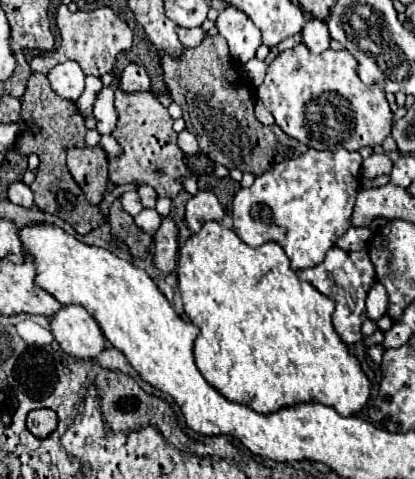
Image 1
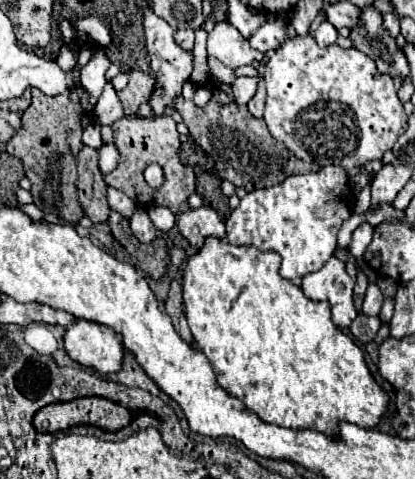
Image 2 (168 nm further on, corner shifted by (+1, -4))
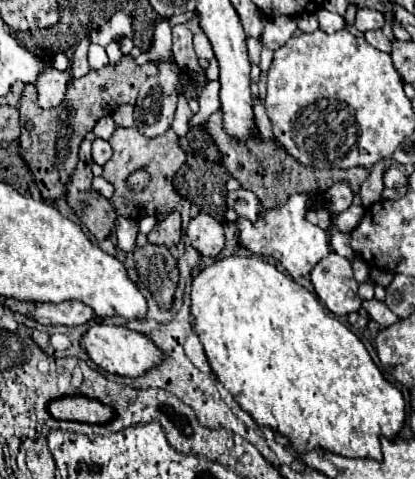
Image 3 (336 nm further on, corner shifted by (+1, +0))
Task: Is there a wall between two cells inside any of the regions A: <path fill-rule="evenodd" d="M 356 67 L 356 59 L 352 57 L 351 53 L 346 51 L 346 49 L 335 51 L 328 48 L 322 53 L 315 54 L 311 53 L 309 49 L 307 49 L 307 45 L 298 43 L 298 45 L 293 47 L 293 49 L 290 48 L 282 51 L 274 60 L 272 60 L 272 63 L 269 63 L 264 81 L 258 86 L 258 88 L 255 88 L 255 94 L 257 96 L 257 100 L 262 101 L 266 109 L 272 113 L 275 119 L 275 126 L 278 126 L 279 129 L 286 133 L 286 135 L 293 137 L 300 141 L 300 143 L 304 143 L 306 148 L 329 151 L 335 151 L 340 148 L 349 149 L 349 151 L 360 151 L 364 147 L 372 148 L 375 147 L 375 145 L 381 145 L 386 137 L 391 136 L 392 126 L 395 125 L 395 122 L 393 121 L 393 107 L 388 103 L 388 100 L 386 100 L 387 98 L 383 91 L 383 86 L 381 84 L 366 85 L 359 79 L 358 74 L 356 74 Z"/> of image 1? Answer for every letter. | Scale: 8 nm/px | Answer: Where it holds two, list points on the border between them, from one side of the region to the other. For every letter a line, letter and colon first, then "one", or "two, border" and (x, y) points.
A: one

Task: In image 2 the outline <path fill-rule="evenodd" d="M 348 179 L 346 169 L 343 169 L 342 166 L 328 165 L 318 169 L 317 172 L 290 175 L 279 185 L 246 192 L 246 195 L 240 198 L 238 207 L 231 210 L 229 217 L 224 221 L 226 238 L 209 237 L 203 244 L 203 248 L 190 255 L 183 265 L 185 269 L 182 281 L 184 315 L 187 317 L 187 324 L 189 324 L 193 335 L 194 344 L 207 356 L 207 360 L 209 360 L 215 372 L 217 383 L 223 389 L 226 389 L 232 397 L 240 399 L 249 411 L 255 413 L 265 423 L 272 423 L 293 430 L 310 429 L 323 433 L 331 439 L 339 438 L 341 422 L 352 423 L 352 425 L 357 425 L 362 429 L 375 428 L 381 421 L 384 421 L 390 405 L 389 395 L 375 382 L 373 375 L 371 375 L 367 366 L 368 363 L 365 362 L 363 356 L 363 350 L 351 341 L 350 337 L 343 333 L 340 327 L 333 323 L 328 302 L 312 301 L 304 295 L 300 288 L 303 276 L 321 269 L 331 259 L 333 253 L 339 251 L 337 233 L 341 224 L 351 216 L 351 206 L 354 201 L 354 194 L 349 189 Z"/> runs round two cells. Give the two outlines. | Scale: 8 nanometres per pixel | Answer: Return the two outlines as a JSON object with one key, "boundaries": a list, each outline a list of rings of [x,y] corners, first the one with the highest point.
{"boundaries":[[[[328,165],[317,172],[290,175],[279,185],[246,192],[246,195],[240,198],[238,207],[231,210],[229,217],[224,221],[226,240],[231,245],[252,246],[264,252],[275,251],[281,256],[279,275],[300,286],[303,276],[321,269],[333,253],[339,251],[337,233],[341,224],[351,216],[354,201],[348,179],[346,169],[342,166]]],[[[209,237],[203,244],[203,248],[190,255],[186,259],[185,265],[183,265],[185,269],[182,281],[184,315],[187,317],[187,324],[189,324],[193,335],[194,344],[207,356],[207,360],[211,363],[215,372],[217,383],[223,389],[226,389],[232,397],[240,399],[249,411],[255,413],[265,423],[272,423],[293,430],[310,429],[323,433],[331,439],[339,438],[341,422],[352,423],[352,425],[357,425],[362,429],[375,428],[381,421],[384,421],[385,414],[388,413],[390,400],[389,395],[375,382],[373,375],[371,375],[367,366],[368,363],[365,362],[363,356],[363,350],[351,341],[350,337],[343,333],[340,327],[333,323],[328,302],[312,301],[304,295],[300,286],[294,285],[292,281],[279,275],[280,264],[281,256],[275,251],[264,252],[252,246],[231,245],[226,238]]]]}

